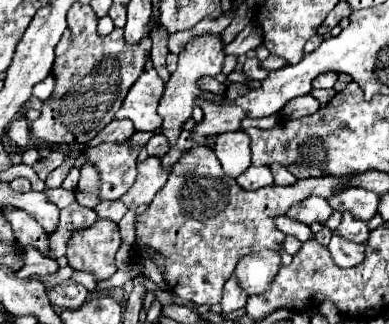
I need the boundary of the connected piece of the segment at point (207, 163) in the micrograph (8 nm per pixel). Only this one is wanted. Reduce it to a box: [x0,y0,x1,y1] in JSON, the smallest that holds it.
[136,145,348,305]

